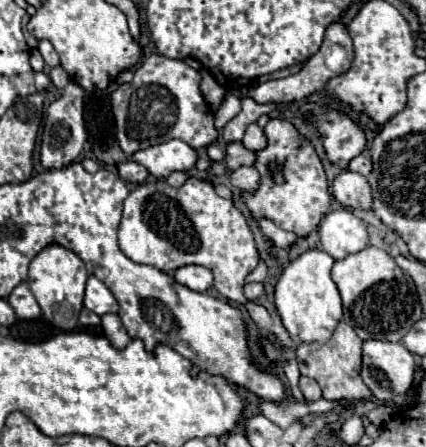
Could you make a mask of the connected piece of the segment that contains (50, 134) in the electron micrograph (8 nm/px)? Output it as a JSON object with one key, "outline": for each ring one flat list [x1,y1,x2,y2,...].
{"outline":[[70,82,62,96,50,104,48,108,48,118,44,124,44,132,42,132,42,144,40,144,40,164,46,170,52,168,64,168,68,164,72,164,74,160,78,160,82,146,86,142,86,128,84,128,84,90,76,84]]}

